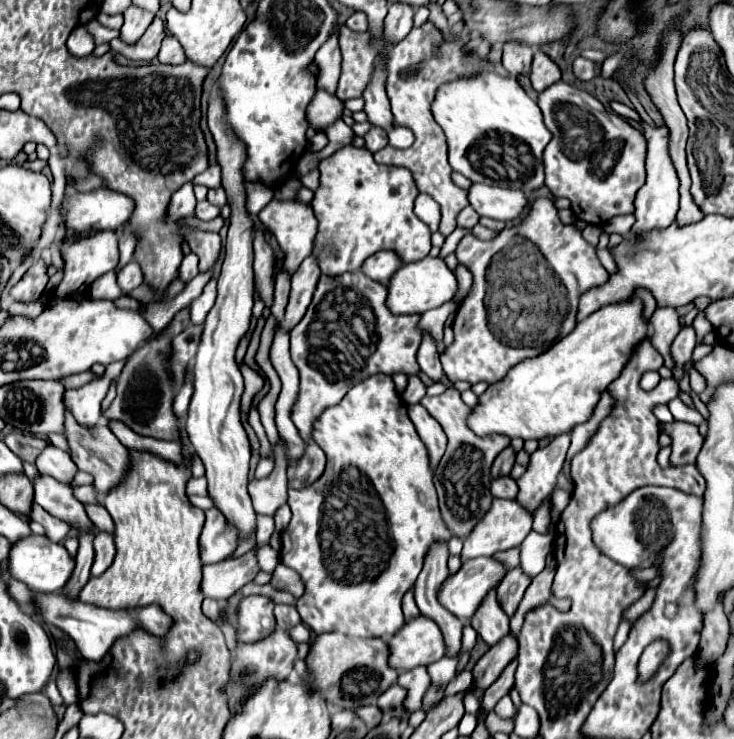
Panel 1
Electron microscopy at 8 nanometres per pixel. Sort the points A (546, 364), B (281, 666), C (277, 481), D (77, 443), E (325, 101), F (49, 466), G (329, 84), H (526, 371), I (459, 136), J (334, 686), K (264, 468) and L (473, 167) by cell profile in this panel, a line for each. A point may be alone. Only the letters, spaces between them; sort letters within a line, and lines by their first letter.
A H
B
C
D
E
F
G
I L
J
K

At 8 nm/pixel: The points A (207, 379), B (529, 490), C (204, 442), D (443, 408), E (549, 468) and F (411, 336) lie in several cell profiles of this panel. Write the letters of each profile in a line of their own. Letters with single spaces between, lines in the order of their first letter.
A C
B E
D
F

